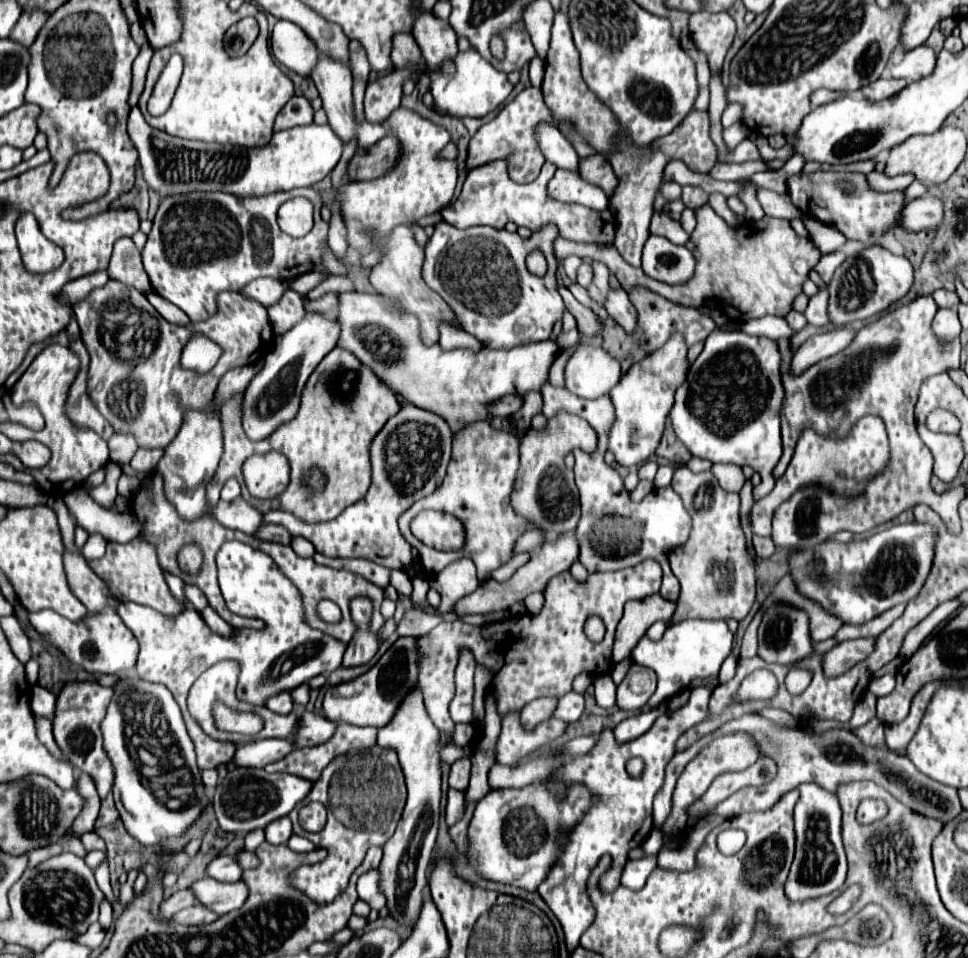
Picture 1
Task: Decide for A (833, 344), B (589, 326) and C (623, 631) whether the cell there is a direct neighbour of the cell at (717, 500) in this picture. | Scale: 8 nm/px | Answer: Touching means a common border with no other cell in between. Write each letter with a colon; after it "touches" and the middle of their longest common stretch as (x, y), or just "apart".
A: apart
B: apart
C: touches (675, 612)

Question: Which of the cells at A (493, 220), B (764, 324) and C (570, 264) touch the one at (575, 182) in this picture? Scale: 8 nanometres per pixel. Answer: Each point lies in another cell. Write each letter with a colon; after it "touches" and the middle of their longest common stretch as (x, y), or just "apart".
A: touches (569, 202)
B: apart
C: apart

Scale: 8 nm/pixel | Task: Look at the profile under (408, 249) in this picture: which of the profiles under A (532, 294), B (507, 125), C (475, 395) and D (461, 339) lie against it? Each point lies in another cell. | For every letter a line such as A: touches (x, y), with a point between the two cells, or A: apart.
A: touches (435, 291)
B: apart
C: touches (411, 313)
D: touches (439, 324)

